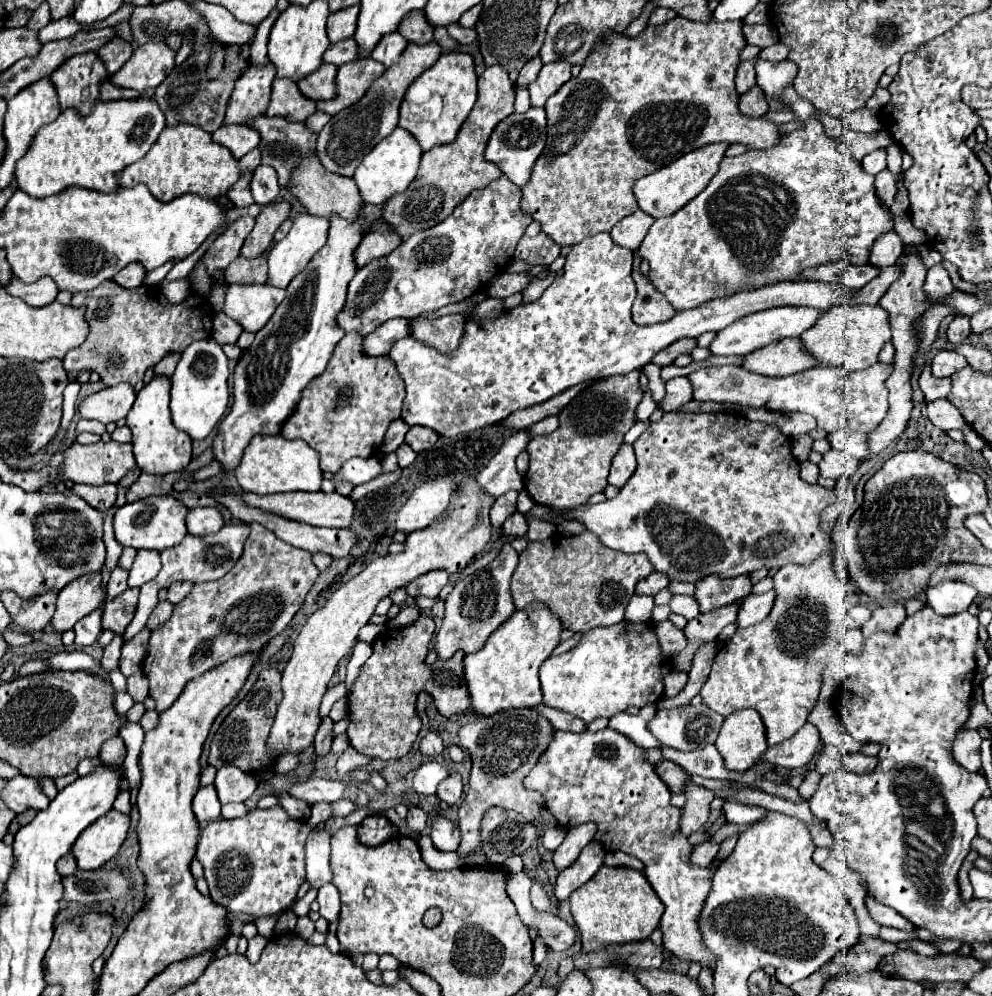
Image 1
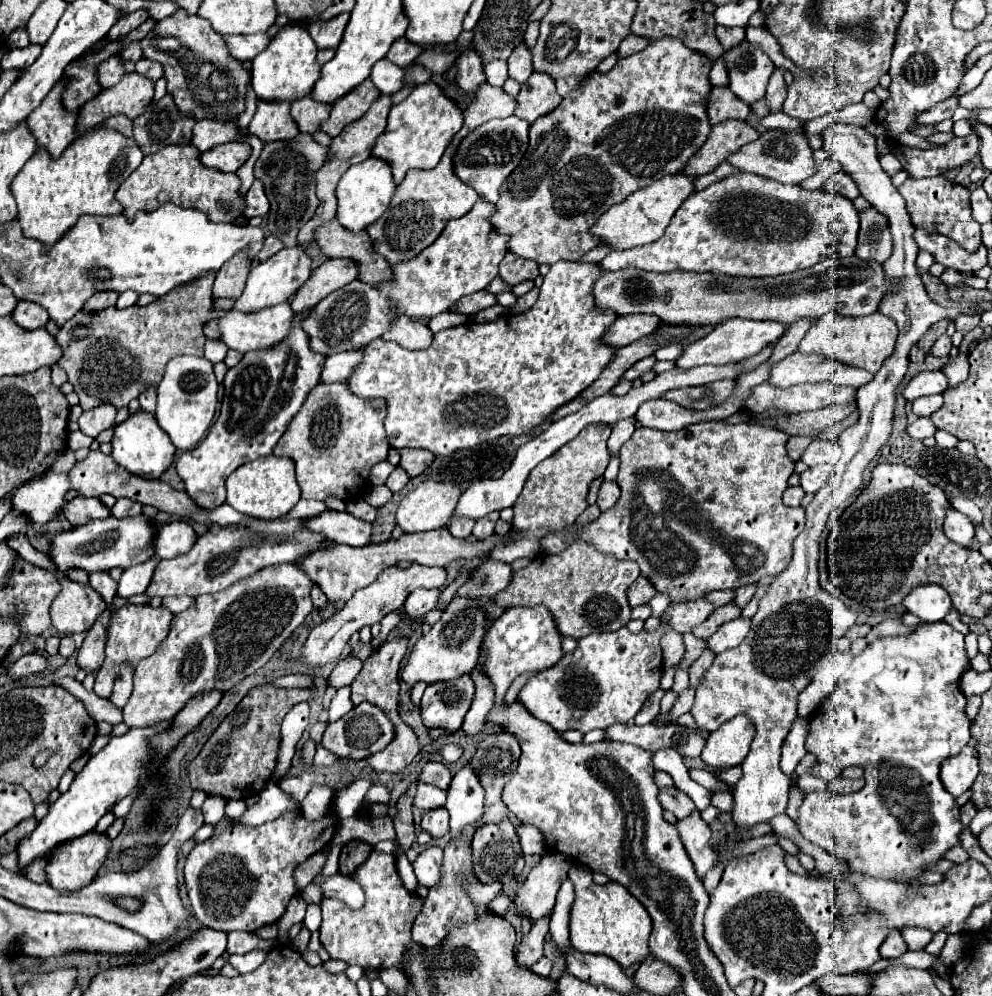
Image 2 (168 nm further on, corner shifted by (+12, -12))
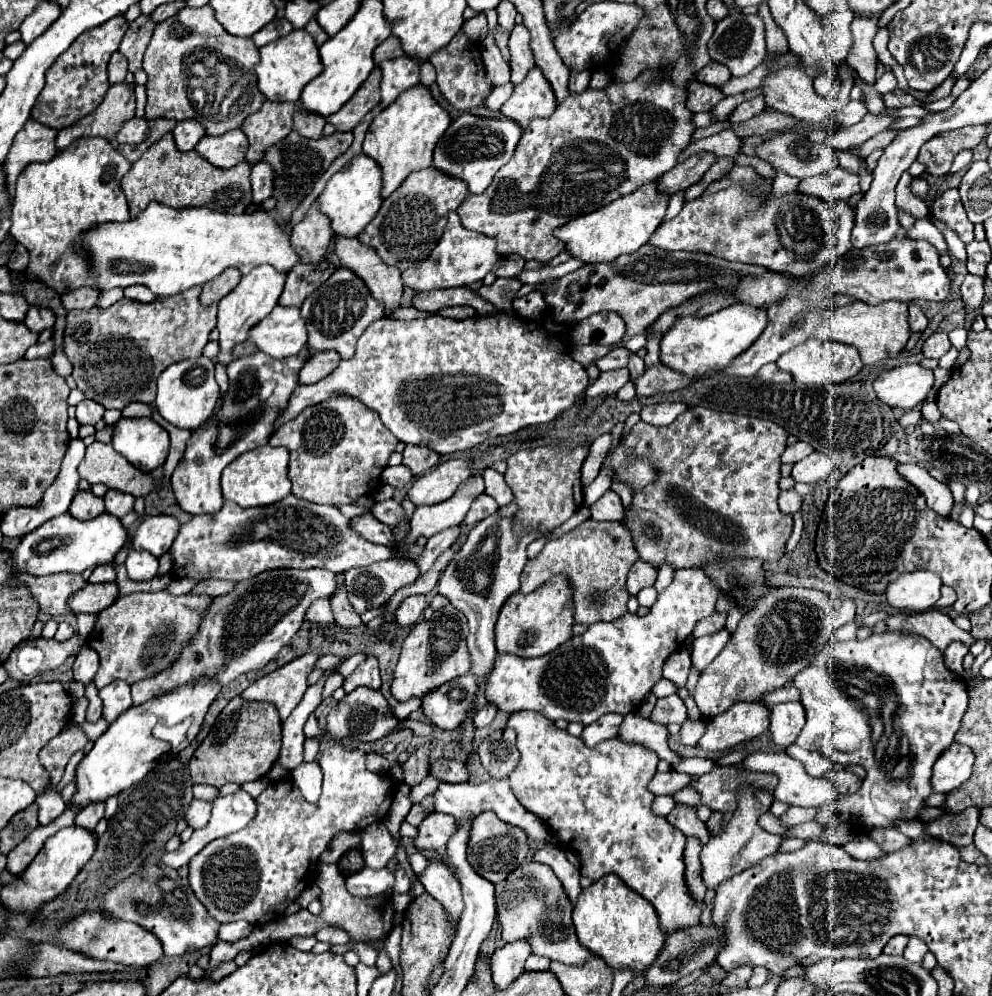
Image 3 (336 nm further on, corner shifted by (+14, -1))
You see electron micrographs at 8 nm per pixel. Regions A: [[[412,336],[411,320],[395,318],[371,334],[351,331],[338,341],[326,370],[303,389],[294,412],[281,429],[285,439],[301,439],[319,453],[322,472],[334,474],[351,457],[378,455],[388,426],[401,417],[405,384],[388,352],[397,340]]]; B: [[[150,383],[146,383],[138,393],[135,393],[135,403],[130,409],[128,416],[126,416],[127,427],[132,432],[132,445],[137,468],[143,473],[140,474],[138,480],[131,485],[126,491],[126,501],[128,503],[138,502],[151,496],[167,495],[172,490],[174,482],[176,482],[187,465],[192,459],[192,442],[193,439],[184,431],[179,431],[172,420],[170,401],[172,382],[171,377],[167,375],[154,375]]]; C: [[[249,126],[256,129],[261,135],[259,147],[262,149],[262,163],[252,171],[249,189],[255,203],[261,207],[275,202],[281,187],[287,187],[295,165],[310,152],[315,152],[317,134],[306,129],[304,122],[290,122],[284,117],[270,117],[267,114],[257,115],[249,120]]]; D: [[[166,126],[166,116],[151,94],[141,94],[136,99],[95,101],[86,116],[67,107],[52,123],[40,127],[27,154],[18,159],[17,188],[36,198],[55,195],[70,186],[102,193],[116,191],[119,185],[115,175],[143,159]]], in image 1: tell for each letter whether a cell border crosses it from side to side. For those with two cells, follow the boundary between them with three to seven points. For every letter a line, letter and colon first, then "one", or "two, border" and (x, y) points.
A: two, border (365, 336), (362, 346), (366, 353), (372, 356), (386, 355)
B: two, border (143, 472), (167, 473), (179, 471), (181, 473)
C: two, border (261, 164), (268, 164), (273, 168), (277, 174), (277, 181), (281, 186)
D: one

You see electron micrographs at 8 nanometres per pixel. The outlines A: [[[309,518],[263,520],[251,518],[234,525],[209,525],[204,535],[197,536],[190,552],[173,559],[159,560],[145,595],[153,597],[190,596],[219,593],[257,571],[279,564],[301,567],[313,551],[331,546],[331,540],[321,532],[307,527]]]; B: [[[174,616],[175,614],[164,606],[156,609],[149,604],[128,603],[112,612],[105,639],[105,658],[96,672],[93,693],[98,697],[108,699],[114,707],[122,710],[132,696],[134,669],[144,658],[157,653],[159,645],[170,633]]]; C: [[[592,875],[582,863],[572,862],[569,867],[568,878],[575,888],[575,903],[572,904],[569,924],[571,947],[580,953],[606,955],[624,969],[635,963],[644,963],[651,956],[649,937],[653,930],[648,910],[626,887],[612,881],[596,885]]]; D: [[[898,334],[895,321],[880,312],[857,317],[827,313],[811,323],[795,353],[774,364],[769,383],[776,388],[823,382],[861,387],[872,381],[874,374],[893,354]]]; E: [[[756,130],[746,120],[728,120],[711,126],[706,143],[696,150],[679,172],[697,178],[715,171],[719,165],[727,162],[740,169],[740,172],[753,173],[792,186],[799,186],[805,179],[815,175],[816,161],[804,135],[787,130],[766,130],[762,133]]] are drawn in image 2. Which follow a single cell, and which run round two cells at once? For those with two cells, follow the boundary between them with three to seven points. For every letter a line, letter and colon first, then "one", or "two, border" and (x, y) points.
A: one
B: two, border (134, 668), (125, 664), (119, 670), (108, 698)
C: one
D: two, border (797, 350), (823, 354), (873, 374)
E: two, border (761, 134), (754, 140), (742, 145), (727, 161)

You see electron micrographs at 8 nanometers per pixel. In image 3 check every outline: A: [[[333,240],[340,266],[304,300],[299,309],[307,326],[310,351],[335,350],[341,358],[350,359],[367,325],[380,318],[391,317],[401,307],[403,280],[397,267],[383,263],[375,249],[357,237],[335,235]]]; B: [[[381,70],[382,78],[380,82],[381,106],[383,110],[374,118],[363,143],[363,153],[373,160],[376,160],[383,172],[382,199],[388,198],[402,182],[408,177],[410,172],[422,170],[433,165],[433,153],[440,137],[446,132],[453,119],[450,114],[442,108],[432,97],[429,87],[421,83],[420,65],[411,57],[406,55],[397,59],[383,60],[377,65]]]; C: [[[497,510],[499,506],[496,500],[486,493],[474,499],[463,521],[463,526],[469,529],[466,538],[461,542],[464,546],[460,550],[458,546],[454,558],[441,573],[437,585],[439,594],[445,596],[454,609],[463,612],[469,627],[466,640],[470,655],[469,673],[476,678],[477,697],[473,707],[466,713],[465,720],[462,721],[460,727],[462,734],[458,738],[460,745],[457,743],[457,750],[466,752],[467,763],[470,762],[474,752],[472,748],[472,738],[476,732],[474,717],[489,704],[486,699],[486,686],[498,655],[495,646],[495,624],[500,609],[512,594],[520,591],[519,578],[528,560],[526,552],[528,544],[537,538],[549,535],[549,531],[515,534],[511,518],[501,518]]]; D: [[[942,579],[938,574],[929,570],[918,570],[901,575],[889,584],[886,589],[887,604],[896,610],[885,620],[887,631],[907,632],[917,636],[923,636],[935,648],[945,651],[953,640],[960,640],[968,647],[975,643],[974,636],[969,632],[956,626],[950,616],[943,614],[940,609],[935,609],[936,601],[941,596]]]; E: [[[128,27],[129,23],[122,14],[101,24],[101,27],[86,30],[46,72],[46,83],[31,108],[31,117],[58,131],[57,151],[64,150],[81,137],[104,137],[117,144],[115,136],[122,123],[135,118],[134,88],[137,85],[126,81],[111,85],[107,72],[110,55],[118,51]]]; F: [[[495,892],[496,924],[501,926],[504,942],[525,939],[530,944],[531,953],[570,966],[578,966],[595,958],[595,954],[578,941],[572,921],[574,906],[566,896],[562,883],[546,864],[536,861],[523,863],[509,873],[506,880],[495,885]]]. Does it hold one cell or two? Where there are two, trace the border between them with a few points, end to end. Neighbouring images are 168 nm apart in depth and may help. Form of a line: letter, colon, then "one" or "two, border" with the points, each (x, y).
A: two, border (340, 265), (348, 267), (359, 277), (371, 295), (382, 305), (384, 316)
B: two, border (421, 83), (407, 87), (392, 102), (383, 107)
C: two, border (496, 513), (491, 513), (468, 528)
D: two, border (933, 608), (916, 612), (896, 611)
E: two, border (110, 84), (101, 102), (90, 113), (69, 126), (62, 127), (58, 131)
F: one

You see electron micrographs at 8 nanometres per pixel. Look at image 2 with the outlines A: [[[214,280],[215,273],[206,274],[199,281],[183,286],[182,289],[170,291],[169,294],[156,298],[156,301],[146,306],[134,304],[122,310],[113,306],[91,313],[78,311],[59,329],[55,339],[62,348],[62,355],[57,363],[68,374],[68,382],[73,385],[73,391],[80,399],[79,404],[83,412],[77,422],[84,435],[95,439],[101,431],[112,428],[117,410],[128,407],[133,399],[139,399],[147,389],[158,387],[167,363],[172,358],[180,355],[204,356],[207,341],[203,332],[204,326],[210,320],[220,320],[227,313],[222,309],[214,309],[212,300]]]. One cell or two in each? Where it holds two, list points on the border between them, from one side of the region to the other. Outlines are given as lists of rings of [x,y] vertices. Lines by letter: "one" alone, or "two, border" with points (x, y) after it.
A: two, border (116, 410), (111, 404), (104, 403), (83, 411)

